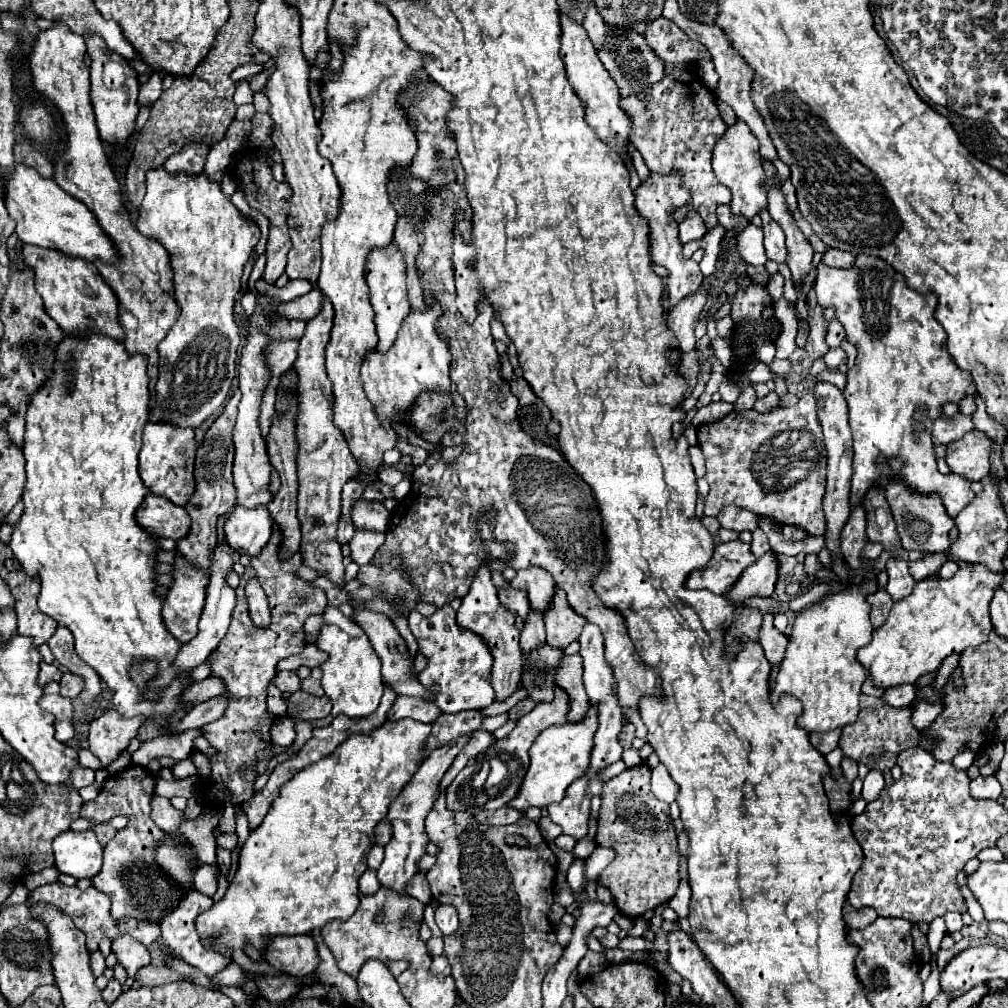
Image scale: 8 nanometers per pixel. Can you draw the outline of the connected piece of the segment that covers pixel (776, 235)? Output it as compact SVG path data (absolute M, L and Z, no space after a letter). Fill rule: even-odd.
M763 210L761 214L763 220L763 232L765 232L765 254L769 260L777 264L785 264L785 234L781 234L781 226L769 218L769 212Z

